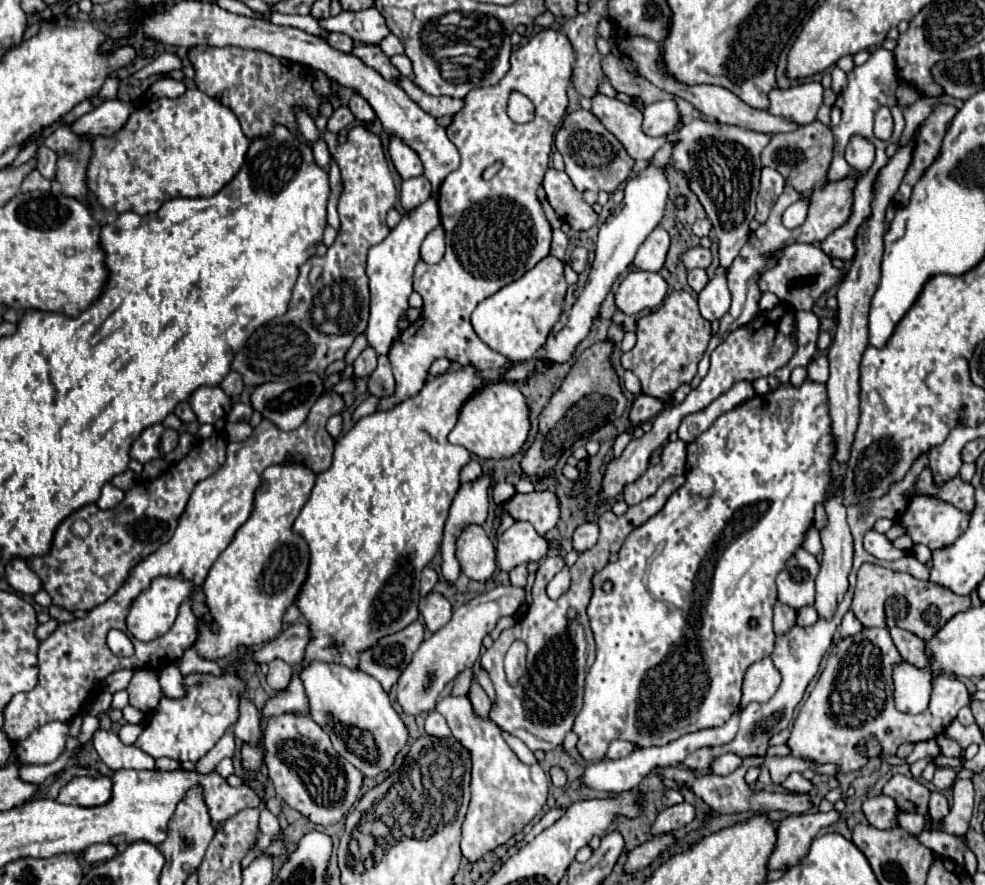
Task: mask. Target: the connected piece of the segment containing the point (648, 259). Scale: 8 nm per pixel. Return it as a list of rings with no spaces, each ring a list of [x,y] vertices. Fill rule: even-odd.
[[[655,227],[653,233],[639,247],[633,265],[643,271],[659,271],[665,263],[665,255],[669,249],[669,233],[663,227]]]

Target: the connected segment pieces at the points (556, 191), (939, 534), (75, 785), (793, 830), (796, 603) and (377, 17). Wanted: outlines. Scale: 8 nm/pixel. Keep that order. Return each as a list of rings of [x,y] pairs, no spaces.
[[[547,169],[543,187],[547,191],[547,199],[557,215],[575,231],[591,229],[597,223],[597,213],[591,205],[583,201],[583,193],[577,191],[565,171]]]
[[[917,495],[899,517],[899,523],[907,529],[913,543],[927,545],[935,551],[953,545],[953,541],[965,533],[969,515],[939,497]]]
[[[73,777],[65,783],[55,801],[69,805],[103,805],[111,797],[111,779],[109,777]]]
[[[837,811],[829,813],[801,813],[801,815],[789,815],[777,823],[777,841],[775,849],[769,855],[767,869],[783,869],[797,865],[805,853],[809,851],[811,841],[815,839],[819,829],[831,827],[839,819]]]
[[[799,549],[785,569],[777,575],[779,601],[799,611],[805,605],[811,605],[815,599],[815,577],[819,573],[819,563],[815,555]]]
[[[375,7],[357,11],[357,13],[343,11],[337,17],[317,19],[317,21],[323,29],[345,33],[355,43],[361,43],[361,45],[377,45],[381,39],[385,39],[391,33],[389,27],[385,25],[383,15]]]

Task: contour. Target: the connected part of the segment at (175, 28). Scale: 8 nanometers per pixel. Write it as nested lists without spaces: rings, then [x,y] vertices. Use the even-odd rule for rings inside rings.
[[[165,1],[161,5],[151,5],[149,9],[145,9],[141,13],[141,19],[139,19],[133,33],[167,43],[167,45],[173,45],[173,47],[183,47],[183,49],[189,49],[195,45],[209,45],[209,47],[233,45],[233,47],[241,47],[241,49],[259,49],[259,51],[271,53],[275,57],[303,63],[307,67],[323,71],[329,79],[335,79],[337,83],[351,87],[361,97],[365,97],[369,101],[369,105],[373,107],[375,115],[379,117],[385,133],[389,133],[391,137],[399,137],[407,147],[411,147],[419,155],[419,159],[423,161],[423,167],[425,167],[425,177],[429,179],[429,183],[433,187],[433,193],[431,193],[433,197],[437,195],[441,181],[459,165],[459,151],[447,139],[445,129],[435,121],[435,117],[431,117],[415,101],[411,101],[409,95],[399,85],[385,81],[375,69],[367,67],[361,59],[357,59],[349,53],[341,53],[341,51],[329,47],[319,37],[309,35],[301,29],[279,27],[279,25],[265,21],[263,17],[235,15],[235,13],[229,13],[229,11],[221,9],[219,5],[207,3],[207,1],[179,1],[179,3]]]

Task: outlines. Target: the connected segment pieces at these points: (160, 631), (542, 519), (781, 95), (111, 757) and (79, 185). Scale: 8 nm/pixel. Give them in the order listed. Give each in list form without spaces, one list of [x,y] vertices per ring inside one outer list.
[[[157,577],[157,579],[151,583],[151,587],[149,587],[147,591],[143,591],[143,593],[135,599],[135,603],[133,603],[133,607],[131,607],[131,611],[129,611],[129,615],[127,615],[127,629],[129,629],[129,633],[131,633],[135,639],[139,639],[139,641],[153,641],[153,639],[161,637],[161,635],[165,635],[165,633],[171,629],[171,625],[173,625],[173,621],[175,621],[175,617],[177,617],[179,605],[185,601],[185,597],[187,597],[189,593],[193,593],[193,611],[195,611],[197,619],[201,619],[203,613],[207,611],[207,609],[205,609],[205,597],[203,597],[201,589],[195,589],[195,591],[193,591],[191,583],[187,583],[187,581],[183,581],[183,579]]]
[[[551,491],[513,495],[507,501],[507,511],[517,521],[529,521],[539,535],[545,535],[559,521],[559,503]]]
[[[817,81],[793,85],[789,89],[769,91],[769,113],[785,117],[797,125],[807,125],[815,121],[817,109],[823,103],[823,87]]]
[[[95,731],[95,749],[103,763],[111,769],[153,769],[155,759],[137,749],[135,745],[123,745],[121,739],[111,731]]]
[[[67,125],[53,131],[43,145],[57,153],[57,181],[63,187],[63,193],[69,197],[85,199],[85,171],[91,157],[91,141],[83,141],[81,135],[71,133]]]

